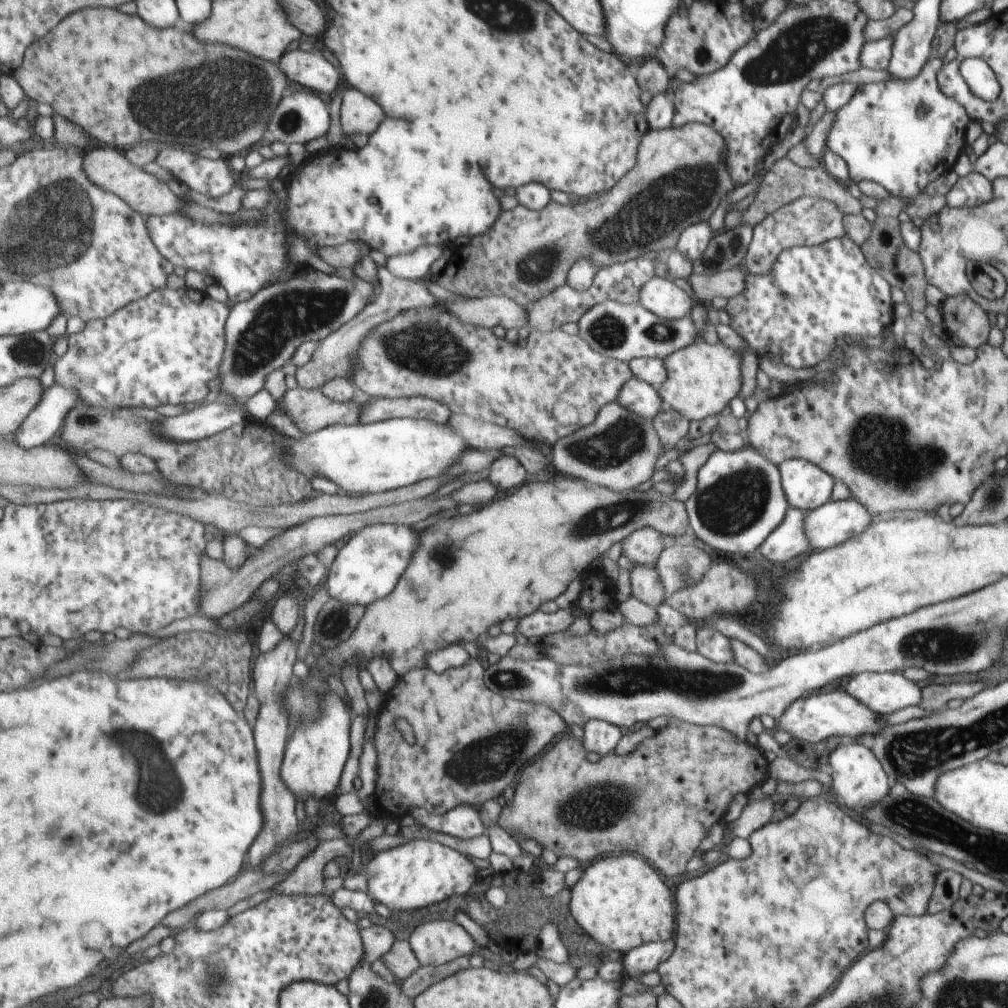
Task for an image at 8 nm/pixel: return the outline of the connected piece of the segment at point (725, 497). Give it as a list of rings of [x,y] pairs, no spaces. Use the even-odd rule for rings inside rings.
[[[749,444],[731,453],[719,450],[713,452],[699,467],[695,484],[694,493],[682,502],[684,508],[687,509],[688,525],[697,539],[711,546],[713,550],[725,552],[731,558],[753,552],[755,548],[768,540],[771,531],[783,520],[784,512],[788,507],[780,485],[777,467],[764,459]]]

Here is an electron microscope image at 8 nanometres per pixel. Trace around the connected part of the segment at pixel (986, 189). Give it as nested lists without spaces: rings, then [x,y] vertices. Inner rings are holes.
[[[975,171],[957,180],[946,193],[946,204],[950,207],[975,207],[992,198],[992,183]]]

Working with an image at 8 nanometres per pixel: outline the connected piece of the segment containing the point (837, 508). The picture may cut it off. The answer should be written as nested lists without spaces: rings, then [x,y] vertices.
[[[853,497],[830,499],[804,516],[804,533],[810,548],[826,549],[860,535],[872,523],[866,508]]]

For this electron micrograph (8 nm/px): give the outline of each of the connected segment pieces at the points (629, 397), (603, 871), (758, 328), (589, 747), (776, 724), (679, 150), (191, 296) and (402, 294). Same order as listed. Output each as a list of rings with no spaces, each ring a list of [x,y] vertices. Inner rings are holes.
[[[631,378],[625,383],[625,387],[621,388],[615,402],[627,412],[644,419],[652,419],[657,411],[665,408],[656,392],[652,386]]]
[[[621,854],[621,856],[607,857],[595,860],[583,868],[573,886],[569,888],[571,896],[568,902],[571,918],[595,942],[611,950],[617,950],[622,955],[643,943],[664,941],[671,937],[673,930],[673,900],[669,888],[663,884],[661,876],[653,870],[652,865],[645,862],[641,856],[635,854]]]
[[[847,236],[841,237],[840,239],[831,239],[825,241],[820,245],[813,246],[801,246],[791,247],[778,256],[773,264],[772,271],[765,274],[751,274],[745,270],[742,266],[740,269],[744,272],[744,287],[741,292],[738,292],[735,296],[729,297],[723,310],[729,316],[728,326],[739,336],[743,338],[743,342],[747,344],[747,350],[753,352],[758,358],[765,358],[767,362],[771,364],[777,364],[777,366],[789,366],[789,368],[811,368],[823,360],[827,360],[833,348],[835,348],[835,342],[839,336],[844,337],[845,344],[847,340],[855,340],[855,338],[869,339],[873,336],[877,336],[885,326],[890,326],[891,322],[891,302],[889,302],[889,284],[879,276],[878,272],[875,272],[867,261],[864,259],[859,246],[849,239]]]
[[[597,718],[587,720],[582,730],[582,744],[586,752],[595,752],[600,756],[613,750],[622,735],[618,726]]]
[[[842,686],[833,692],[825,692],[825,694],[813,692],[795,699],[778,719],[774,719],[772,726],[772,733],[782,737],[782,733],[785,732],[785,737],[783,737],[785,739],[789,734],[789,737],[810,743],[829,737],[839,737],[840,739],[843,737],[845,740],[869,739],[867,740],[869,743],[872,737],[890,725],[883,721],[879,713],[874,713],[855,697],[849,696]]]
[[[701,123],[646,132],[637,146],[635,164],[607,191],[581,203],[572,200],[571,204],[560,205],[550,200],[538,211],[519,204],[502,210],[487,234],[471,238],[469,248],[455,248],[437,277],[437,284],[465,297],[500,296],[527,304],[543,299],[557,288],[567,285],[568,272],[576,260],[589,257],[597,270],[609,264],[639,258],[646,252],[665,250],[667,254],[675,249],[677,239],[685,228],[701,222],[695,220],[695,214],[703,210],[703,206],[709,206],[709,202],[715,202],[717,206],[725,192],[737,187],[736,181],[726,172],[722,156],[724,152],[720,134]]]
[[[163,287],[153,291],[151,295],[144,299],[136,300],[124,306],[121,310],[114,312],[111,316],[99,320],[90,320],[83,329],[83,332],[68,335],[68,349],[64,355],[56,358],[53,363],[55,383],[63,385],[65,388],[76,391],[80,395],[80,404],[85,407],[103,409],[111,413],[119,412],[119,408],[159,408],[163,405],[184,405],[191,402],[200,405],[212,398],[212,392],[219,382],[220,364],[224,362],[224,354],[227,352],[227,324],[232,308],[227,304],[217,302],[213,298],[190,287],[184,289],[171,289]]]
[[[375,266],[377,266],[377,280],[380,287],[379,294],[375,297],[376,301],[369,303],[361,314],[358,314],[353,320],[346,322],[339,330],[332,332],[323,341],[320,341],[320,347],[315,351],[313,358],[307,364],[297,368],[295,373],[297,386],[312,391],[322,390],[328,382],[340,379],[341,377],[345,377],[351,384],[355,384],[353,378],[356,370],[359,369],[359,364],[361,364],[358,359],[358,352],[378,326],[393,320],[403,311],[429,308],[443,302],[435,298],[427,290],[426,282],[399,278],[393,276],[387,267]]]

